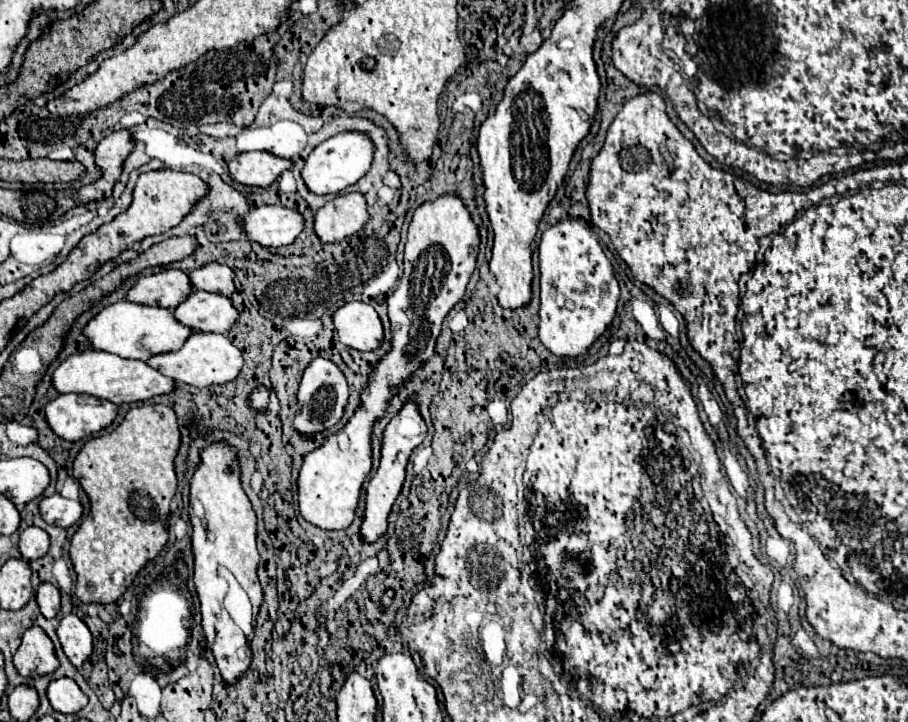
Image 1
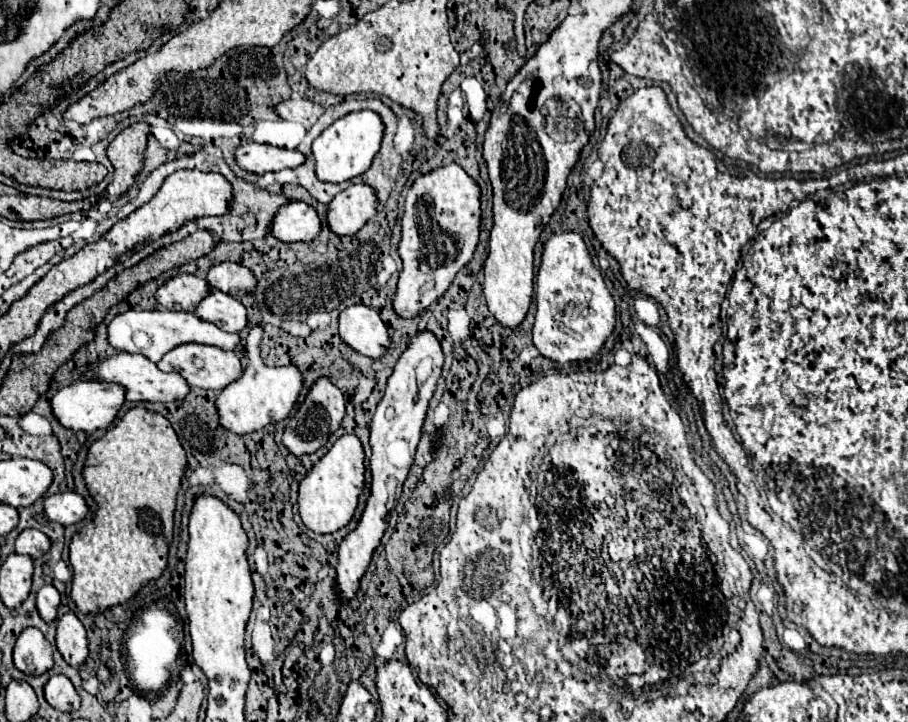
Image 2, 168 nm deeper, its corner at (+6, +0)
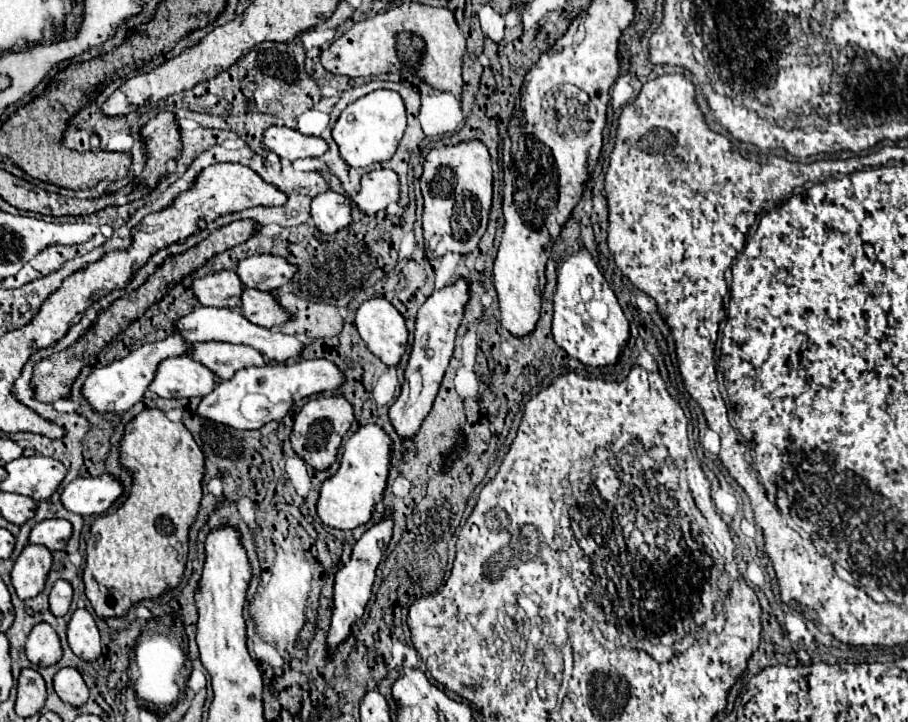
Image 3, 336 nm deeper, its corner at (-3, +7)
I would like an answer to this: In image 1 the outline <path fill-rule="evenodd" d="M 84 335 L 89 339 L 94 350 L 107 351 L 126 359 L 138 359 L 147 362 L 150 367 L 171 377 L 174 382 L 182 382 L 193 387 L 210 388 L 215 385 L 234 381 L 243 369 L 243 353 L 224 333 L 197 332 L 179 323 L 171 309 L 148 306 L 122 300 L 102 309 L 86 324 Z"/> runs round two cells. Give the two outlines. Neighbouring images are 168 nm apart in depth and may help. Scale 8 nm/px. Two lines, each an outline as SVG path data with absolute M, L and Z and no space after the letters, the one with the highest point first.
M122 300L102 309L86 324L84 335L94 350L147 362L150 357L178 351L195 329L179 323L171 309Z
M195 331L180 350L154 355L147 363L153 369L171 377L174 382L182 382L203 390L203 388L234 381L241 373L245 360L243 360L243 353L226 334Z

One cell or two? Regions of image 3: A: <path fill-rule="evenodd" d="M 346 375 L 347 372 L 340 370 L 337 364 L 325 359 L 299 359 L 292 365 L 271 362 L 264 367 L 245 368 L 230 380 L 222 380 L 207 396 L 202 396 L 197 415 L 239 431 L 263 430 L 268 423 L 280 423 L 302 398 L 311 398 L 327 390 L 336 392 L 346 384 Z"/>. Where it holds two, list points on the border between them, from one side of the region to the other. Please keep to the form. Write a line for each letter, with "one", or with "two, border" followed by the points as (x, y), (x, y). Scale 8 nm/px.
A: one

